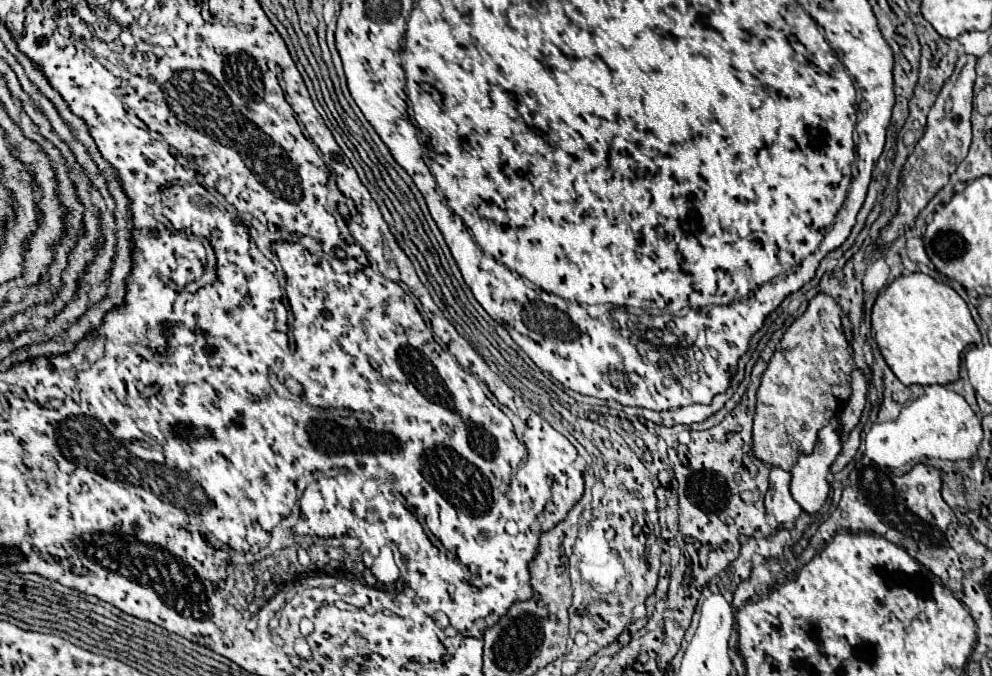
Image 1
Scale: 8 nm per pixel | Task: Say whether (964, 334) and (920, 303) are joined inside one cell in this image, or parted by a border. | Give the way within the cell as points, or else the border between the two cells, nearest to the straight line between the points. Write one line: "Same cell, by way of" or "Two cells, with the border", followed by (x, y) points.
Same cell, by way of (933, 312)

